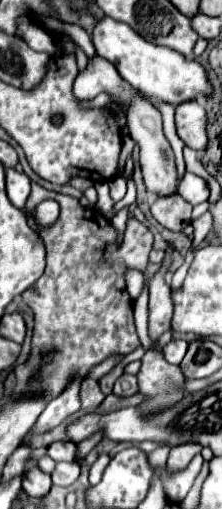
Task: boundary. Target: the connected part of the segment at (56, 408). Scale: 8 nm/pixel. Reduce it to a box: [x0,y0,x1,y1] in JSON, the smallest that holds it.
[33,376,83,434]

